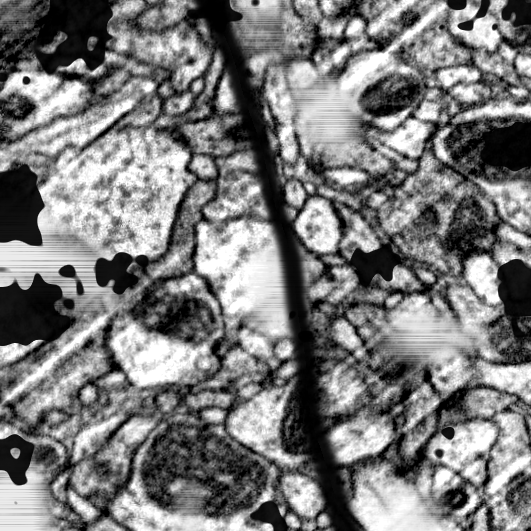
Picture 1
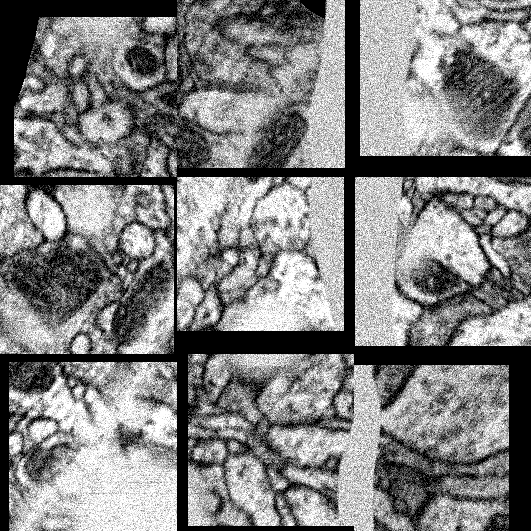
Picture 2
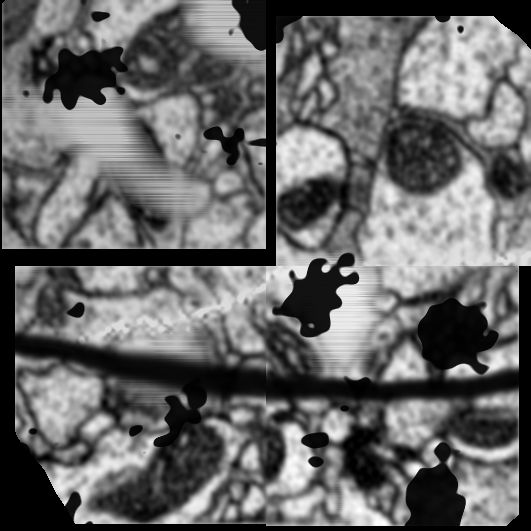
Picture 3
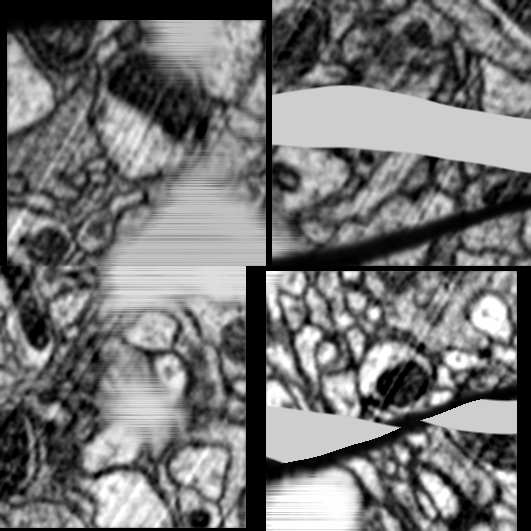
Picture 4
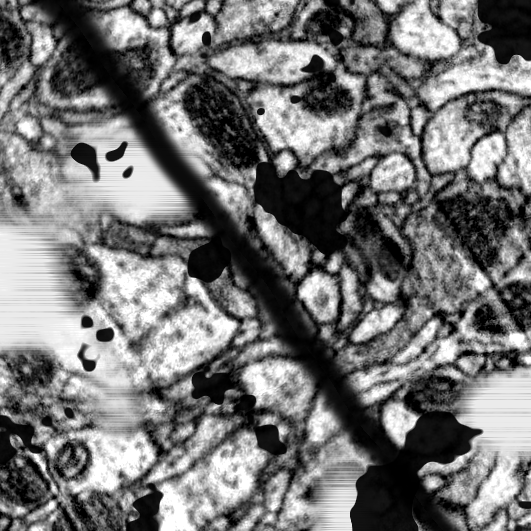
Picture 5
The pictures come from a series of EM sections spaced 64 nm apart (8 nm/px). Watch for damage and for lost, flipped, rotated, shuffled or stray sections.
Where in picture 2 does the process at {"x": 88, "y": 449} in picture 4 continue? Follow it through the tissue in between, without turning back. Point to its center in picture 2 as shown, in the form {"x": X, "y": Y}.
{"x": 212, "y": 110}

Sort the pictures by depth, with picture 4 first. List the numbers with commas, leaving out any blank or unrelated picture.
4, 1, 3, 5, 2

